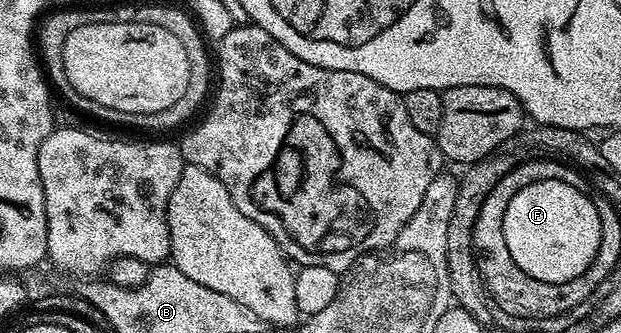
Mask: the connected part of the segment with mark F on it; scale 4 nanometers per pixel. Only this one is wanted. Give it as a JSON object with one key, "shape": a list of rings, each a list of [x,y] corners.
{"shape":[[[547,180],[528,185],[509,201],[504,215],[504,233],[509,254],[516,265],[540,281],[561,282],[580,277],[594,260],[601,245],[602,221],[595,200],[586,190],[579,190],[565,181]]]}

